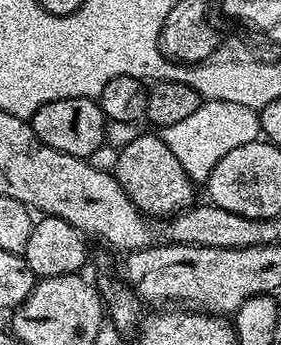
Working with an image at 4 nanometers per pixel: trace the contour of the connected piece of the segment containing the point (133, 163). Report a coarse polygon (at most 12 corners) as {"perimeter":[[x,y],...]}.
{"perimeter":[[162,136],[120,151],[113,175],[140,209],[163,219],[196,186]]}

